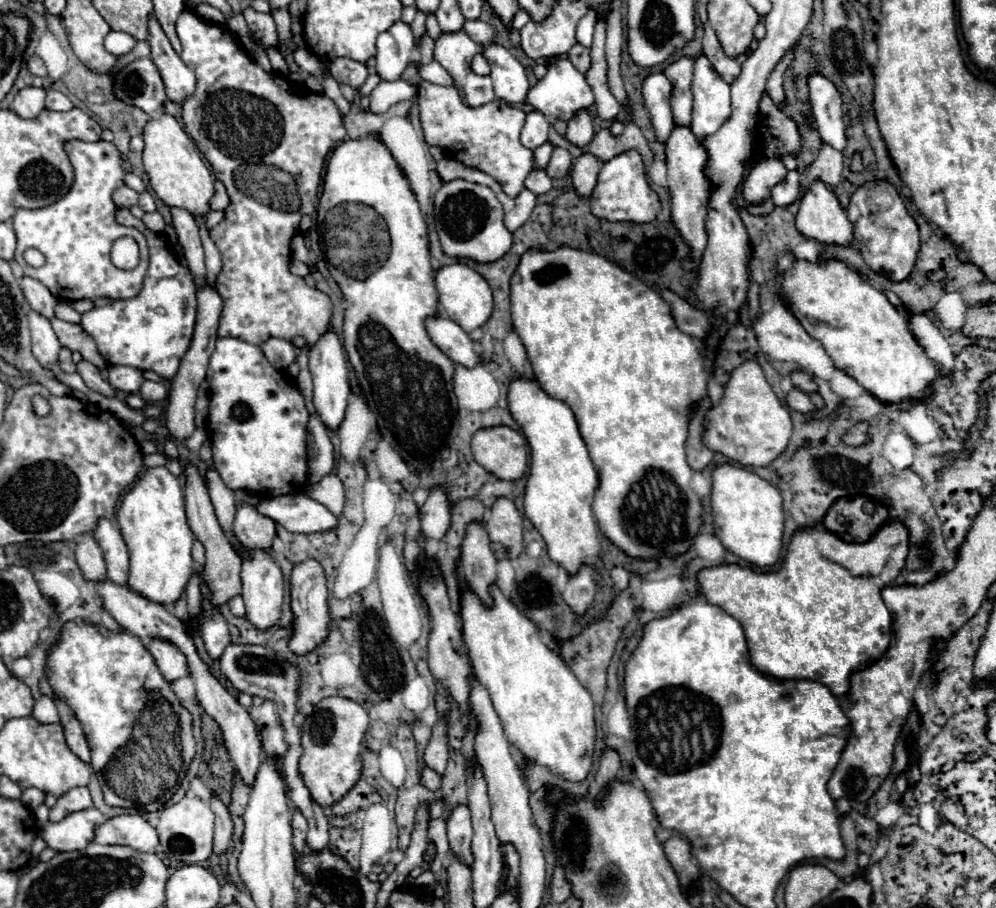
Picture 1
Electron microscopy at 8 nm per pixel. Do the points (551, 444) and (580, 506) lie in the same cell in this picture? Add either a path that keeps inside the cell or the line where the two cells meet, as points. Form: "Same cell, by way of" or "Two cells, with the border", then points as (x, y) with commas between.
Same cell, by way of (577, 503)

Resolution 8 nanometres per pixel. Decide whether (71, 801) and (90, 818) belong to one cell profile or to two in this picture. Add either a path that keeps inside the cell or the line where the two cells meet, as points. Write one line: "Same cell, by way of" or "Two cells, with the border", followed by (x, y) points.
Two cells, with the border (49, 821), (53, 823), (60, 822), (60, 820), (63, 820), (68, 814), (72, 814), (72, 812), (79, 812), (80, 810), (93, 807)

